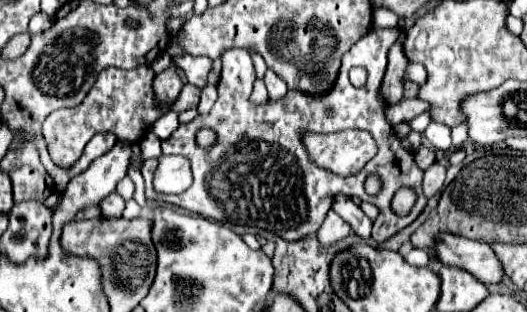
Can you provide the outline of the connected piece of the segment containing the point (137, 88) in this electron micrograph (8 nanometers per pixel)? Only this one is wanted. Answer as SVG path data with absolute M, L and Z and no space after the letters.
M139 66L135 70L121 70L121 68L105 68L95 86L89 90L87 98L81 106L55 110L43 122L43 138L47 142L47 150L51 160L57 166L71 166L81 156L81 148L95 136L97 132L113 132L119 140L135 142L141 138L143 130L149 128L161 112L155 110L153 100L153 70L149 66Z

